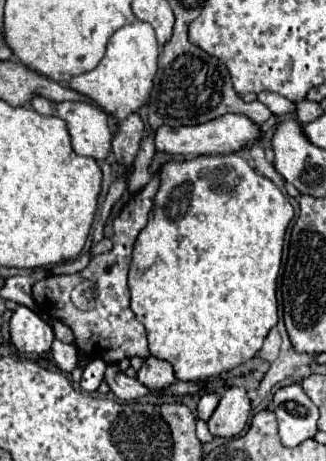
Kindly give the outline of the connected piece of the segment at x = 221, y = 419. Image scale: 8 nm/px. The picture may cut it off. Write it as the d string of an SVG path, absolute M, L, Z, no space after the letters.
M243 387L225 389L215 413L209 419L209 431L215 437L231 439L237 437L249 419L249 397Z

